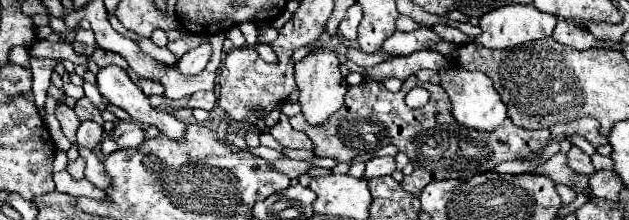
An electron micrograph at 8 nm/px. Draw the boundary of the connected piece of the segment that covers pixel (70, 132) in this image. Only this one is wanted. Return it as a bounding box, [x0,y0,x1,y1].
[56,103,80,143]

